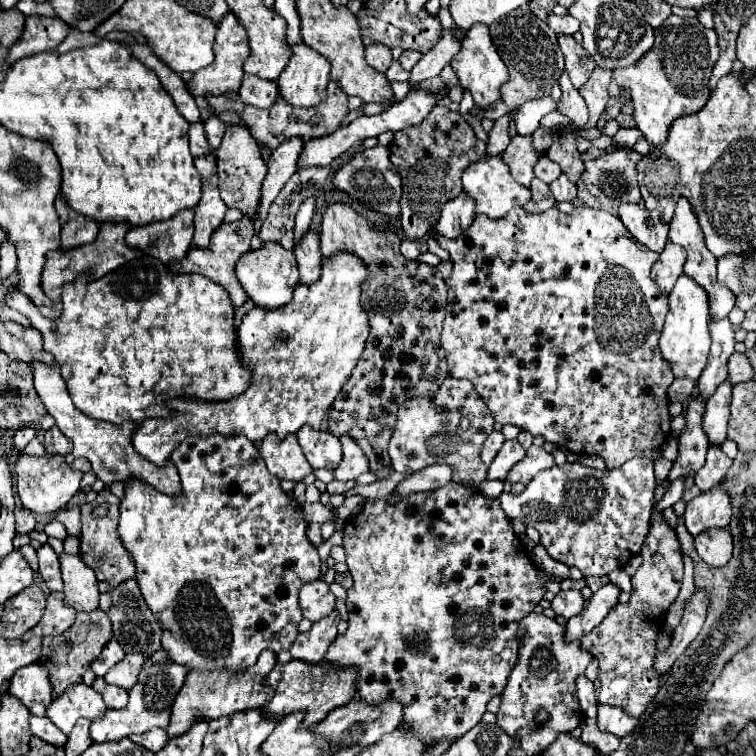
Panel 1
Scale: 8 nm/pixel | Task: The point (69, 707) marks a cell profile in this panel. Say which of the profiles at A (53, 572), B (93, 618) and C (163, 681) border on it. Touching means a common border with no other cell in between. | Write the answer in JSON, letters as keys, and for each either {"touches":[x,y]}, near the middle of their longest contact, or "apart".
{"A":"apart","B":{"touches":[67,688]},"C":{"touches":[100,717]}}

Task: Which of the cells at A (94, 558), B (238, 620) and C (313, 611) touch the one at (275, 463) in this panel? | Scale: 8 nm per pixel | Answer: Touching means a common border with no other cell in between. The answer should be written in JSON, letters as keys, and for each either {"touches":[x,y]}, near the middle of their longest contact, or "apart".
{"A":"apart","B":{"touches":[266,467]},"C":"apart"}

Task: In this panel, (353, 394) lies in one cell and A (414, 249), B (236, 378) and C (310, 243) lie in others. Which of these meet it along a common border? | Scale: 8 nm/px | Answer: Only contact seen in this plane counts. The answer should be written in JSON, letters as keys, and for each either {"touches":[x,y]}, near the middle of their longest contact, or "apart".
{"A":{"touches":[403,254]},"B":"apart","C":{"touches":[320,246]}}

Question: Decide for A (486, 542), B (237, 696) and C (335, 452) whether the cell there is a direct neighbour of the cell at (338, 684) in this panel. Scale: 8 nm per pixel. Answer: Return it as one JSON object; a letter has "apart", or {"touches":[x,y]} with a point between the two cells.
{"A":{"touches":[345,668]},"B":{"touches":[269,686]},"C":"apart"}

